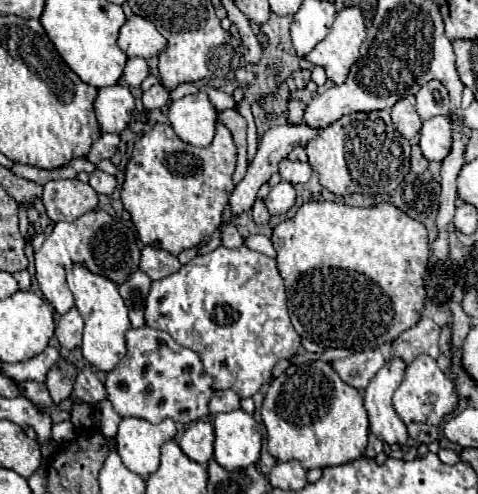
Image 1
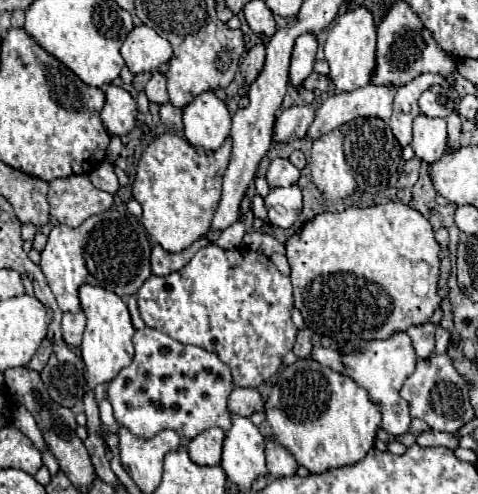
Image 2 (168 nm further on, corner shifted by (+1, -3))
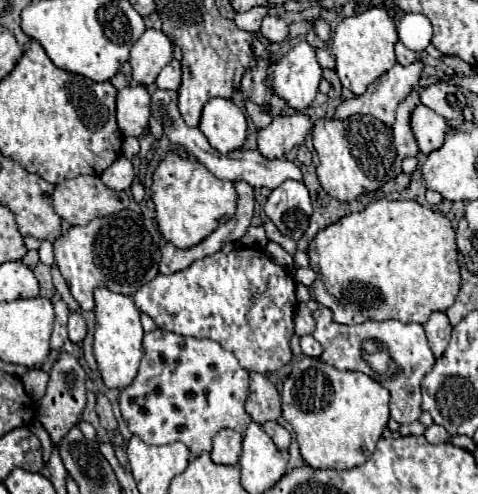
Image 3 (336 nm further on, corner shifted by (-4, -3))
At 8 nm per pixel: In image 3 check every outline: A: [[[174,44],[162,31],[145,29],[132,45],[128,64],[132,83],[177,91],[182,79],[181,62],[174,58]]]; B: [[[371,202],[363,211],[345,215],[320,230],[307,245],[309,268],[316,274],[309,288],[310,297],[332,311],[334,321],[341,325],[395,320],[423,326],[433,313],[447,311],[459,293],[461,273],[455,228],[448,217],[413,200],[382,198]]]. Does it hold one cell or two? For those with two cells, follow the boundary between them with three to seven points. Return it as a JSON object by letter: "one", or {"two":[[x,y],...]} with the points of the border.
{"A":{"two":[[174,59],[158,73],[153,82],[154,86]]},"B":"one"}

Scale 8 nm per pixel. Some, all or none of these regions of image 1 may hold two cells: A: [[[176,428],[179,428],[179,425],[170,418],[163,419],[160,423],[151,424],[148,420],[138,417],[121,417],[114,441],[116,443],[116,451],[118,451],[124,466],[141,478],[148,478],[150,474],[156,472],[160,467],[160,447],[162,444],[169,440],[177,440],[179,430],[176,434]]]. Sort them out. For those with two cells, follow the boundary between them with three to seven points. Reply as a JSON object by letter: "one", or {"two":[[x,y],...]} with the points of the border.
{"A":"one"}

